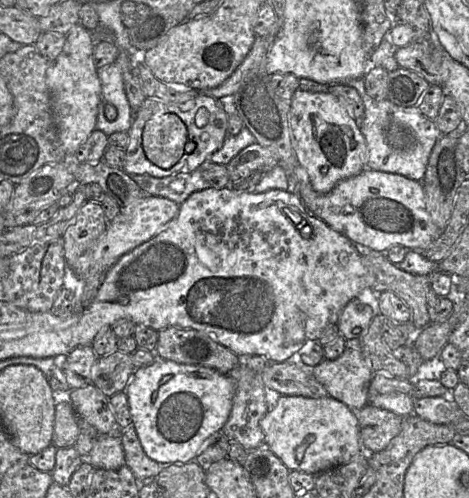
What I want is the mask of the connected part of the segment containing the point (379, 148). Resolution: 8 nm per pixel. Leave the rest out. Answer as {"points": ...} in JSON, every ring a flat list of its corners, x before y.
{"points":[[364,78,342,80,339,83,354,87,363,100,364,117,359,126,367,144,367,168,422,181,432,149,442,135,435,121,424,116,417,106,402,107,388,98,374,100,365,90]]}

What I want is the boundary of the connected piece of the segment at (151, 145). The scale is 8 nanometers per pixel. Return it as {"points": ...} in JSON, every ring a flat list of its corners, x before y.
{"points":[[173,113,148,120,142,133,146,158,162,169,173,167,185,154,188,131,184,122]]}

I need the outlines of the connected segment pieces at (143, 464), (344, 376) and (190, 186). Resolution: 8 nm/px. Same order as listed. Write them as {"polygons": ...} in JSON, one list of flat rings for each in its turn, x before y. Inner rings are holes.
{"polygons":[[[133,425,126,429,120,429,120,438,125,464,138,481,150,480,163,469,162,465,146,455]],[[359,339,345,340,345,349,335,360,323,359,311,369,328,396,344,403,350,410,365,407,373,372,365,359]],[[199,168,192,172,179,171,161,178,149,174,129,175,145,194,168,198,178,205,182,204,192,193,210,187]]]}

